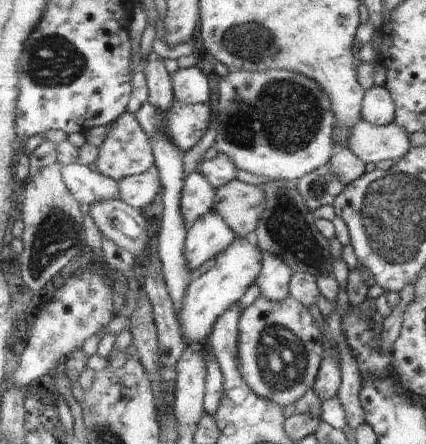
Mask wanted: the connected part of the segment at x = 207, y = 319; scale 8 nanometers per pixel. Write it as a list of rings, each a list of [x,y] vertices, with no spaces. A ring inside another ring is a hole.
[[[238,237],[234,244],[215,259],[215,265],[204,275],[192,280],[189,286],[184,308],[181,315],[177,315],[182,327],[185,341],[196,346],[202,340],[209,340],[219,318],[234,305],[241,302],[247,288],[255,285],[262,272],[264,254],[253,237]]]

